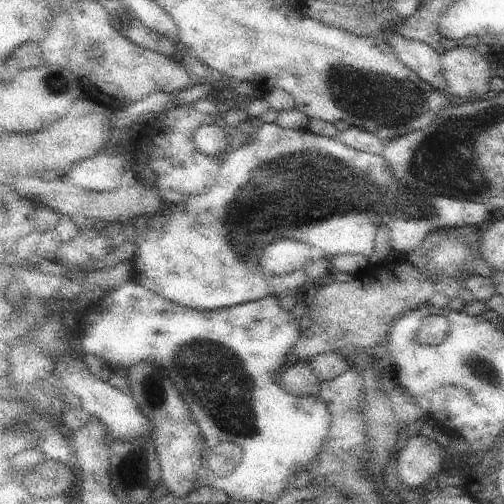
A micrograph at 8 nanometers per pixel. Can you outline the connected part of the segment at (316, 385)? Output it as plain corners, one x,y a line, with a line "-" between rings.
311,363
288,364
284,368
281,385
291,395
301,397
304,395
319,396
321,391
321,380
316,376

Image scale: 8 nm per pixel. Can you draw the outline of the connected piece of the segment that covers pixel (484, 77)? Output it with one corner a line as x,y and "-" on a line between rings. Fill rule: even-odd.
459,46
441,55
449,95
458,101
473,101
491,94
490,80
494,70
488,59
473,48

